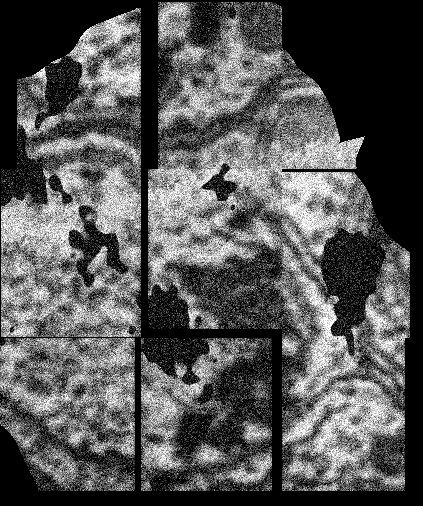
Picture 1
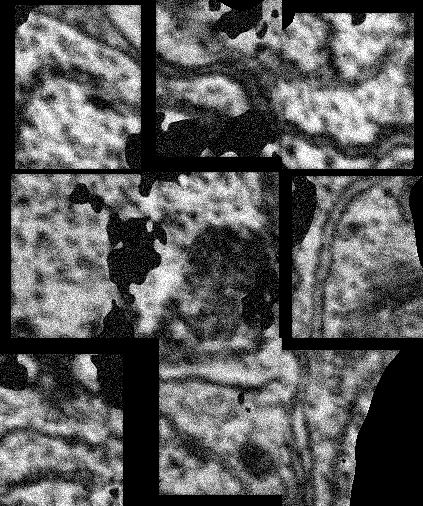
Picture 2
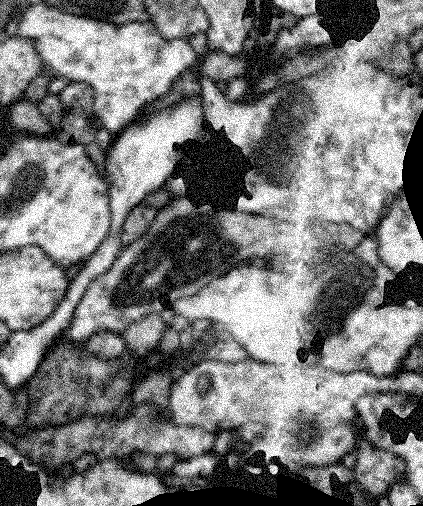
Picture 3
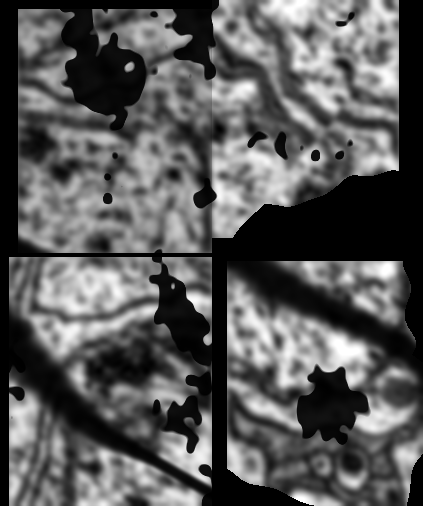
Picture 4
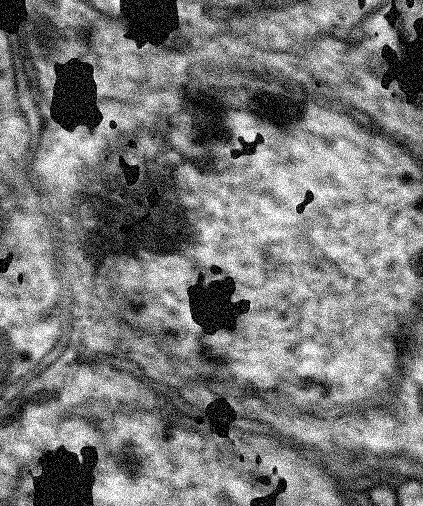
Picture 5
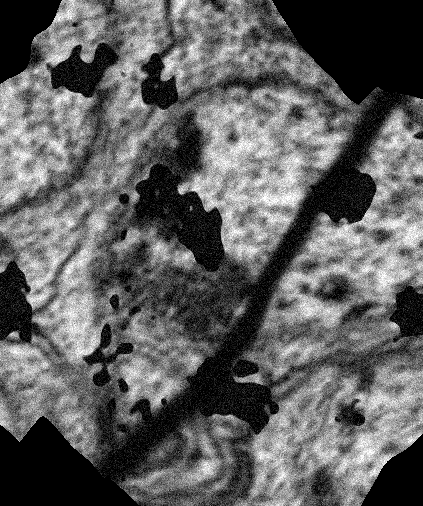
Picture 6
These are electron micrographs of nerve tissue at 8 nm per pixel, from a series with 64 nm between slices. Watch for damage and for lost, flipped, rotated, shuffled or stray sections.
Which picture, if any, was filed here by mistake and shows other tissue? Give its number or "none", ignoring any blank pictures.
3

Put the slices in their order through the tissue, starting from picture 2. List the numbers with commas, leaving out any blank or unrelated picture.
2, 5, 6, 1, 4

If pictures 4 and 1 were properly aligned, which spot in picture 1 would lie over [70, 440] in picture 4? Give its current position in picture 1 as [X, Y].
[278, 210]

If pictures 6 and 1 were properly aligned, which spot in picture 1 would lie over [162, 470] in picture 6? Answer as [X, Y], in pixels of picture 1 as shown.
[295, 96]

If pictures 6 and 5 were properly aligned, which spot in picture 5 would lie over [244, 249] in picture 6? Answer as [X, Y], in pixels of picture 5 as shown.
[205, 227]

